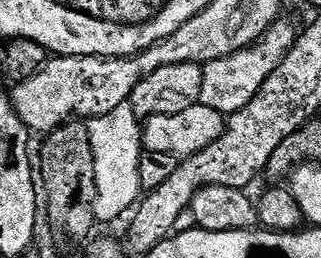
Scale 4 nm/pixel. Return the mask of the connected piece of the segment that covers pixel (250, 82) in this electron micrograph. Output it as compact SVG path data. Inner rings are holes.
M281 17L254 45L233 55L203 64L199 103L214 109L219 115L225 117L246 109L246 105L254 101L254 93L262 89L262 81L266 81L266 77L270 77L270 73L274 73L274 69L282 65L282 57L290 53L297 34L298 27L295 27L287 17Z

